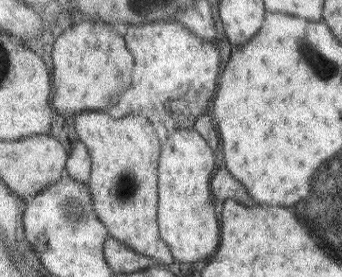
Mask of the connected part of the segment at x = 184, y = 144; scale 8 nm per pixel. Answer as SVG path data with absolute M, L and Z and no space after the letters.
M197 128L177 130L165 141L163 148L159 216L162 236L172 244L178 260L204 260L218 252L222 244L222 222L218 216L212 182L218 168L216 150Z

